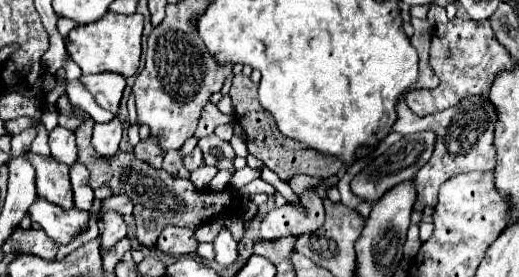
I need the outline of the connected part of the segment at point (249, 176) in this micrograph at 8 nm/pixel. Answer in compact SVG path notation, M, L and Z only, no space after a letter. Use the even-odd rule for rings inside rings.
M245 166L243 169L237 170L232 176L230 184L236 189L247 185L251 181L260 178L261 172Z

